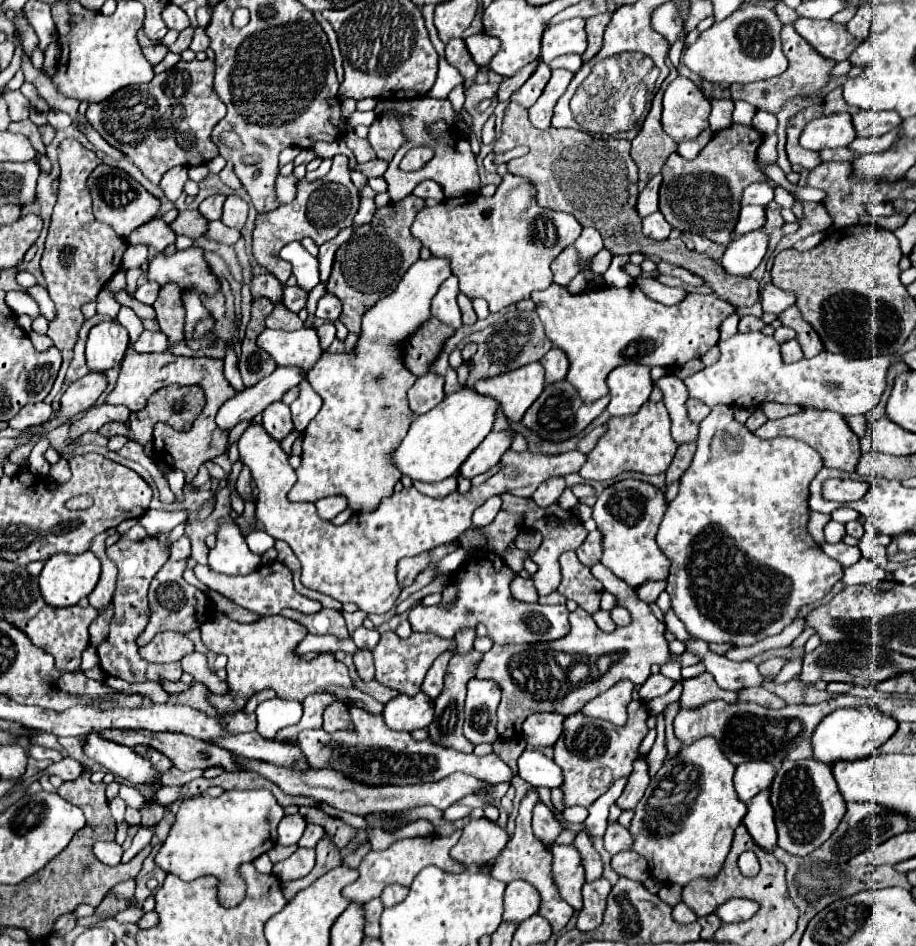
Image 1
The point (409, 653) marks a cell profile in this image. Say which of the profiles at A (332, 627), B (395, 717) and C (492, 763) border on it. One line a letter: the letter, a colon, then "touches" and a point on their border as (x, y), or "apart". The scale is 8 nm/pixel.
A: apart
B: touches (408, 695)
C: apart

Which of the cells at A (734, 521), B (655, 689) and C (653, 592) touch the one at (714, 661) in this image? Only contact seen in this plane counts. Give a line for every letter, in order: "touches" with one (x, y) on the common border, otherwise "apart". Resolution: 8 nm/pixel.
A: touches (702, 640)
B: apart
C: apart

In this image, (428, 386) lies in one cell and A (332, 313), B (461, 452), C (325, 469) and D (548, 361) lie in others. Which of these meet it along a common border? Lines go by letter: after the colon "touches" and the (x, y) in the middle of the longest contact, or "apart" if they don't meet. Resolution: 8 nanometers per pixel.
A: apart
B: touches (431, 408)
C: touches (406, 397)
D: apart

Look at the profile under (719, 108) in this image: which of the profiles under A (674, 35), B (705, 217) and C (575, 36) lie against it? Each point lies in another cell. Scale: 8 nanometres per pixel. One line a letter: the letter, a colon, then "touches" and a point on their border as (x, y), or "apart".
A: apart
B: touches (722, 130)
C: apart

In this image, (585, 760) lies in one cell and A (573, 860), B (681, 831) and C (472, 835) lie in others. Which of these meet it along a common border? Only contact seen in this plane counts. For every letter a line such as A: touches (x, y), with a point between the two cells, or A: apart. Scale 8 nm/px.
A: apart
B: apart
C: apart

